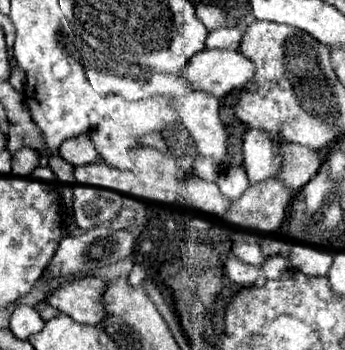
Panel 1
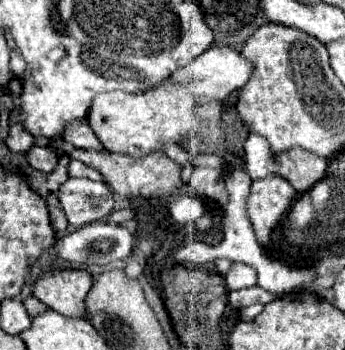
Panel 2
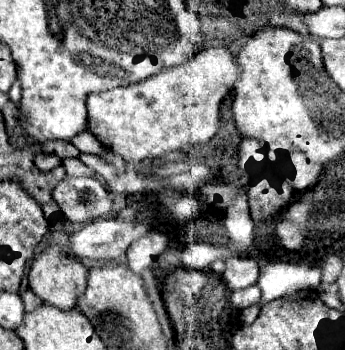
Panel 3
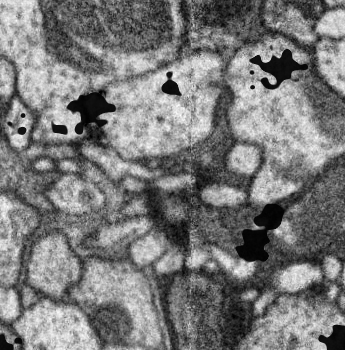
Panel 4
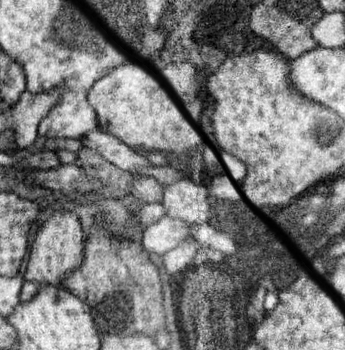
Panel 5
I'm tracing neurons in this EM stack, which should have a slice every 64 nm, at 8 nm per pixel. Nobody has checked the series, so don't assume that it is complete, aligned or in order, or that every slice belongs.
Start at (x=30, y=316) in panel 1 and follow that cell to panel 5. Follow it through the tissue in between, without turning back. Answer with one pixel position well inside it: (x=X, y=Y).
(x=3, y=294)

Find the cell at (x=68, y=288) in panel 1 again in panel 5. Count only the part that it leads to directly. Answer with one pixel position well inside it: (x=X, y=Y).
(x=57, y=246)

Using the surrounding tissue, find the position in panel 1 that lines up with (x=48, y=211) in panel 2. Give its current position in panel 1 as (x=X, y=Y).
(x=55, y=211)

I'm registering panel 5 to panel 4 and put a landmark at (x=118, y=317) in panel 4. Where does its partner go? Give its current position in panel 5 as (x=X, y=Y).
(x=121, y=314)

